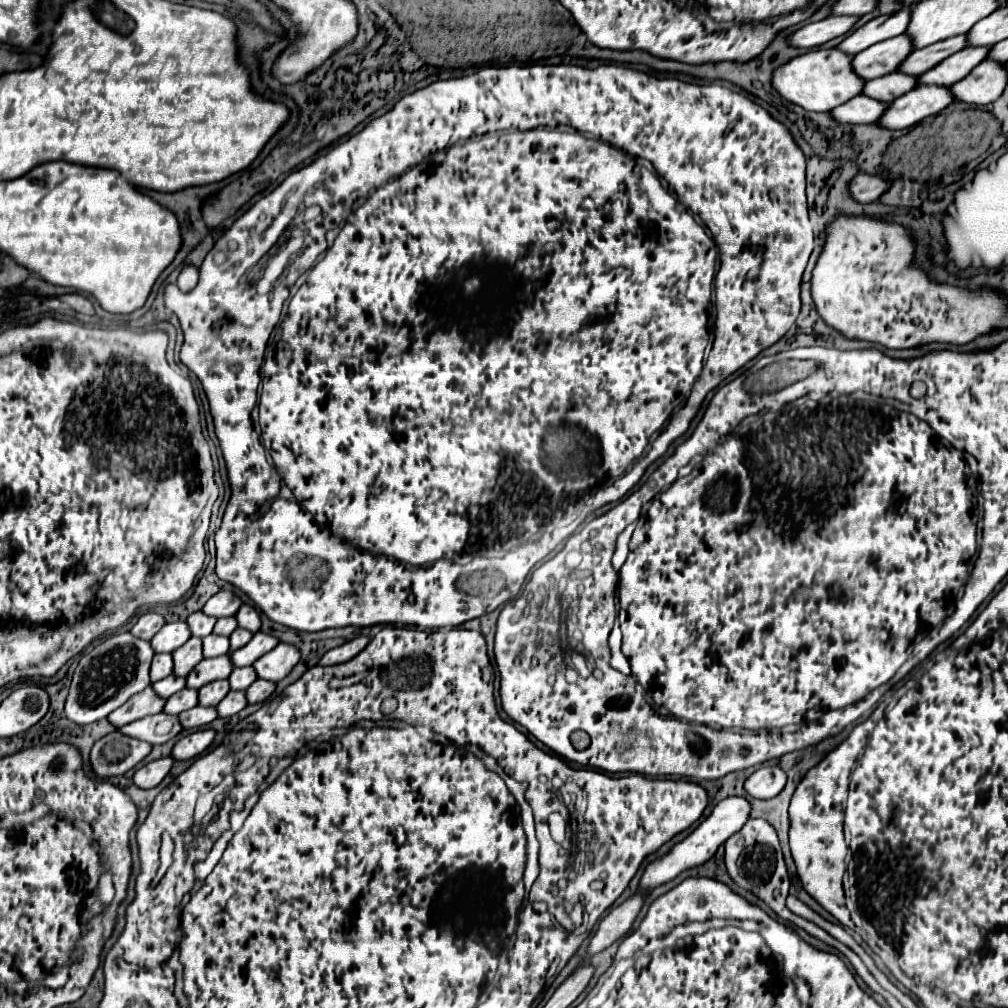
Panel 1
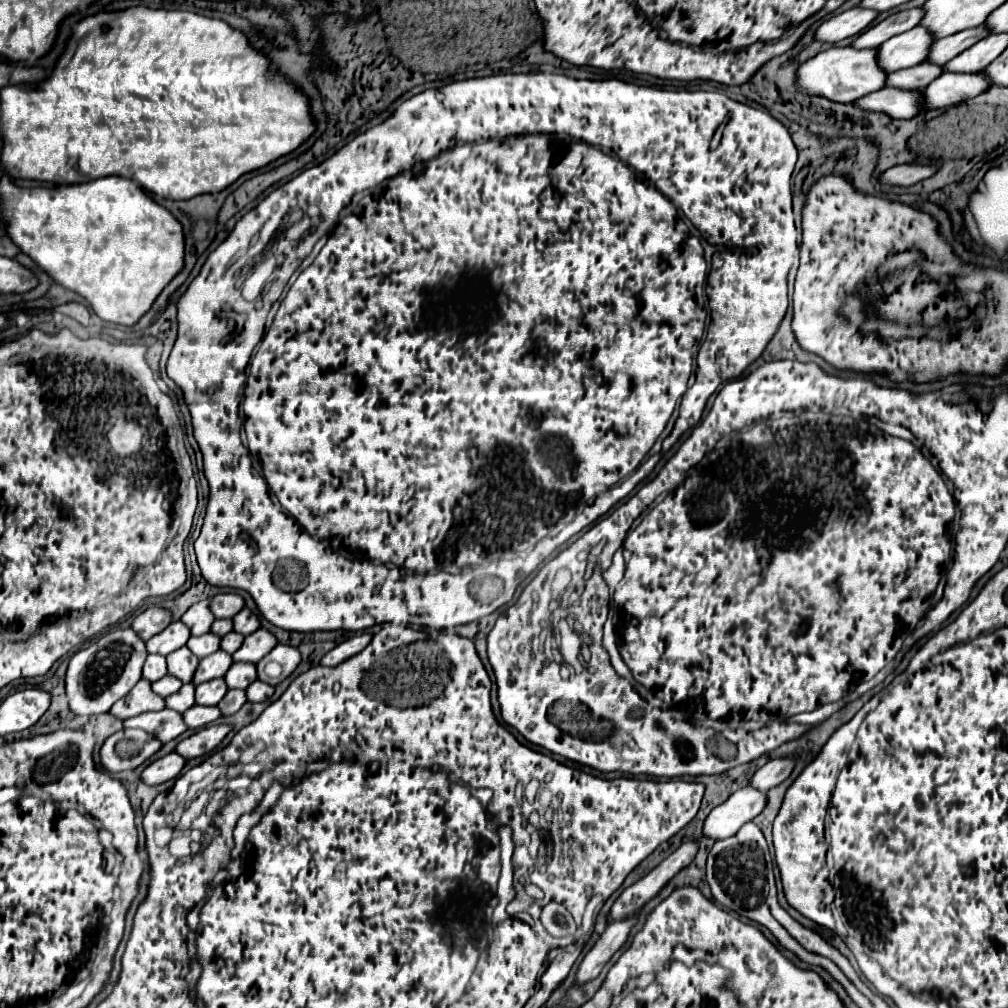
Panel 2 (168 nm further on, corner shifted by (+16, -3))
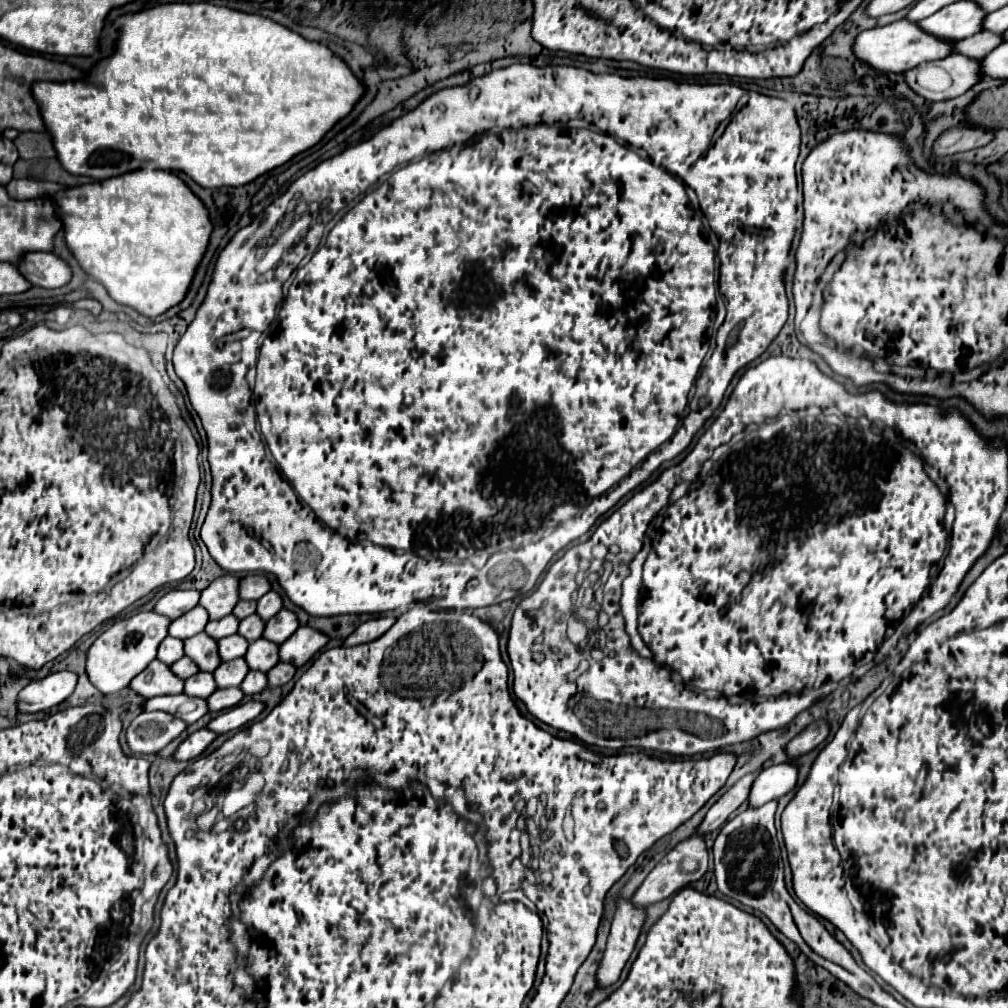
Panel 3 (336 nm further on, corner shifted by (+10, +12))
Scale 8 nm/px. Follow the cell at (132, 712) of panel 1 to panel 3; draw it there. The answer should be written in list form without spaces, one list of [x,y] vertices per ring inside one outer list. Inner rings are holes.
[[[154,660],[130,682],[130,688],[144,698],[154,698],[160,694],[180,694],[184,690],[184,682],[170,672],[168,664]]]

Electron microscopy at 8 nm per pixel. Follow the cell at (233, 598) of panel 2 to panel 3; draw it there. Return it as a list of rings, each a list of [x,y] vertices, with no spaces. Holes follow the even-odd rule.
[[[258,574],[240,578],[240,584],[238,584],[238,596],[240,596],[240,600],[258,600],[268,590],[270,590],[268,580],[264,576],[258,576]]]

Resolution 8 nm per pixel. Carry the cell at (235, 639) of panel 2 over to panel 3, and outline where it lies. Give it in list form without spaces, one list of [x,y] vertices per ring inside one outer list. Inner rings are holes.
[[[252,614],[252,616],[244,618],[244,620],[240,620],[238,634],[240,634],[240,636],[246,636],[246,640],[248,640],[248,642],[254,642],[254,640],[258,640],[258,638],[260,638],[262,628],[264,628],[264,622],[262,622],[256,614]]]

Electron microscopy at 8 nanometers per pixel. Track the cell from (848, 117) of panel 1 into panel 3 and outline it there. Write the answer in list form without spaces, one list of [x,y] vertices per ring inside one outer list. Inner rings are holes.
[[[946,56],[940,60],[924,62],[918,64],[918,68],[904,72],[904,82],[910,90],[914,90],[928,102],[950,100],[980,82],[978,60],[964,60],[964,56]]]

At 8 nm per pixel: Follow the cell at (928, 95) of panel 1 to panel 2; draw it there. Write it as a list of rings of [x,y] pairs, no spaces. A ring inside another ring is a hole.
[[[944,73],[924,89],[928,109],[958,105],[992,87],[992,79],[980,73]]]

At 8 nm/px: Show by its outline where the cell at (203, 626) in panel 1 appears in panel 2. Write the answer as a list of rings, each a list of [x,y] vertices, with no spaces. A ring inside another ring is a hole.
[[[208,599],[206,601],[198,601],[196,605],[192,605],[184,615],[182,621],[190,627],[192,635],[204,635],[210,631],[212,623],[216,617],[212,617],[212,611],[208,607]]]

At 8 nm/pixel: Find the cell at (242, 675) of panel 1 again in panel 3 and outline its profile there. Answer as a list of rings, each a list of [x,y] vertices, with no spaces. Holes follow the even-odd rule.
[[[254,640],[244,656],[246,664],[250,670],[258,670],[258,672],[268,672],[270,666],[278,664],[278,644],[270,642],[270,640]]]

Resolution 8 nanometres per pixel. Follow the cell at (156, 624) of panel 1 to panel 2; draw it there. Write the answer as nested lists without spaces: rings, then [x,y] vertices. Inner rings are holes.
[[[150,607],[144,613],[140,613],[134,623],[132,629],[144,639],[148,641],[150,637],[154,637],[156,633],[164,631],[168,625],[172,623],[172,611],[162,609],[162,607]]]

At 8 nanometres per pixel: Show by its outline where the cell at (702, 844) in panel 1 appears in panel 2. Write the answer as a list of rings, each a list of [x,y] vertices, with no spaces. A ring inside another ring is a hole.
[[[750,785],[738,789],[736,793],[730,795],[728,801],[712,809],[708,819],[704,821],[704,837],[710,837],[714,841],[732,837],[744,823],[758,817],[766,803],[768,803],[766,793]]]

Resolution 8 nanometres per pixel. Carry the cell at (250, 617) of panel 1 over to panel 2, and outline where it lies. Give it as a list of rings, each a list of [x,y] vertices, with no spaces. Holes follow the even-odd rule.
[[[244,607],[240,611],[240,615],[234,617],[234,631],[242,633],[242,635],[250,635],[256,629],[260,629],[260,619],[256,613],[252,613],[248,607]]]

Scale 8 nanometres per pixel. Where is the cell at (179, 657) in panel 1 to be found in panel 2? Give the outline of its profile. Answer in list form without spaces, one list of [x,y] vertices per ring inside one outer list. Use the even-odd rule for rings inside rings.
[[[180,647],[178,651],[172,651],[168,657],[168,673],[178,677],[182,683],[192,683],[192,675],[200,663],[200,659],[188,649],[188,647]]]

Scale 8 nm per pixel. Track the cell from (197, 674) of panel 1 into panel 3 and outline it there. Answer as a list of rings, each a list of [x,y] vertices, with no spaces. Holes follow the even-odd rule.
[[[232,634],[230,638],[218,640],[218,654],[220,654],[220,660],[222,662],[244,656],[246,654],[246,648],[248,648],[248,640],[242,638],[240,634]]]

